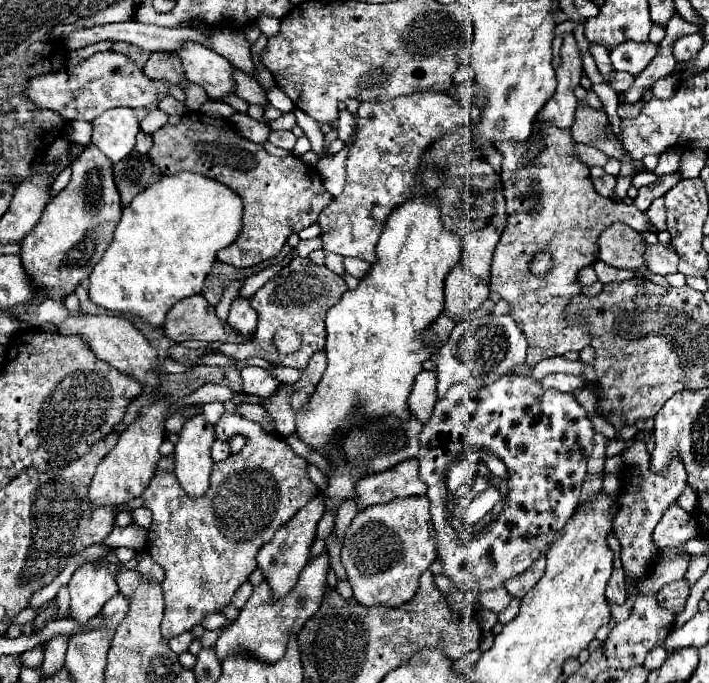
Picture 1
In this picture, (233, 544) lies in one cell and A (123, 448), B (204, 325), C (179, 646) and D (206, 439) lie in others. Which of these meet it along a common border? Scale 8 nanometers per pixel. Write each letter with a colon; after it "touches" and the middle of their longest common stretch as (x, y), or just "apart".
A: touches (148, 485)
B: apart
C: touches (179, 634)
D: touches (184, 489)

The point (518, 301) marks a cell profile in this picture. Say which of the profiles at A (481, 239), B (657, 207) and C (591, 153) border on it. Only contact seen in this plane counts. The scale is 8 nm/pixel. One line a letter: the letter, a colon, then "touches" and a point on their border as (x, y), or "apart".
A: touches (492, 258)
B: touches (650, 221)
C: touches (580, 157)

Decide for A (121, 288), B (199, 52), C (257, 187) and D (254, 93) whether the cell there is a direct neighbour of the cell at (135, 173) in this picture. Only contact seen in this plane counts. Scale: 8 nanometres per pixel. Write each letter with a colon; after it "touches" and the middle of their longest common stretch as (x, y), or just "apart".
A: touches (134, 196)
B: apart
C: touches (151, 160)
D: apart

